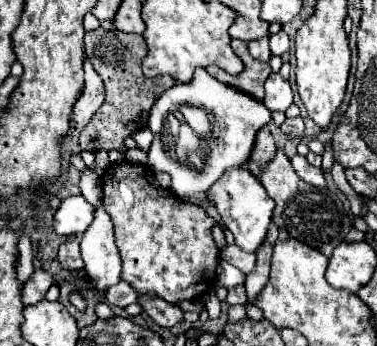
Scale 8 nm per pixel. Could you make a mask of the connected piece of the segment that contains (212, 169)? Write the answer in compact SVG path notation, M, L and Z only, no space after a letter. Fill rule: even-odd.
M197 69L189 83L173 85L151 107L149 127L155 135L155 141L149 149L149 165L151 165L153 171L165 171L165 173L171 175L171 189L179 197L181 195L195 195L195 197L207 201L207 189L225 173L225 169L247 163L247 159L251 155L251 149L253 149L253 143L255 143L255 135L267 121L271 121L271 111L267 107L263 107L261 101L257 101L257 99L253 99L245 93L241 95L241 91L233 91L233 87L225 87L225 83L211 77L205 69ZM181 105L203 107L209 113L211 143L209 143L209 151L205 155L205 161L203 161L201 169L183 165L181 159L177 157L177 153L171 151L167 141L161 141L163 123L165 123L169 111L179 109Z

